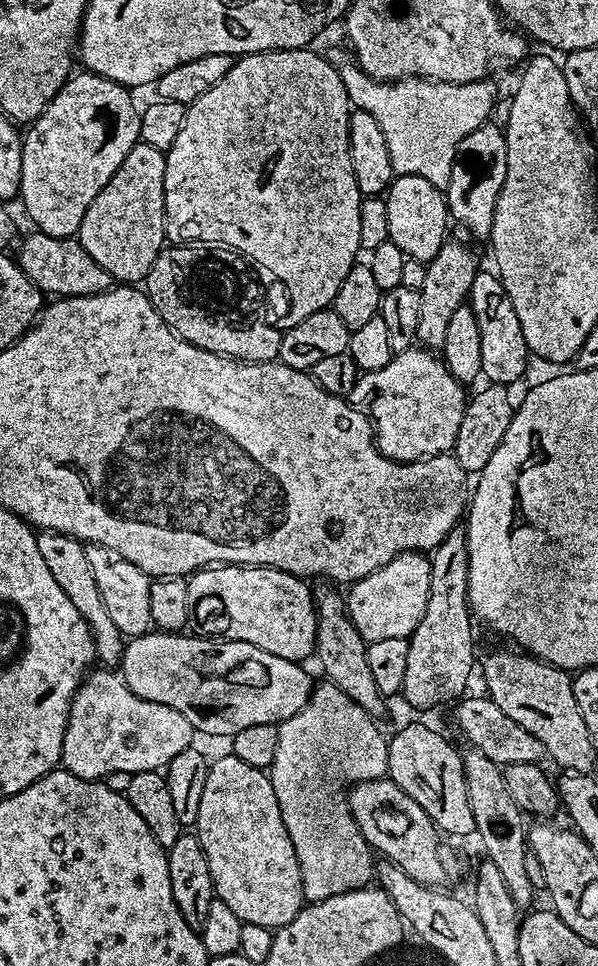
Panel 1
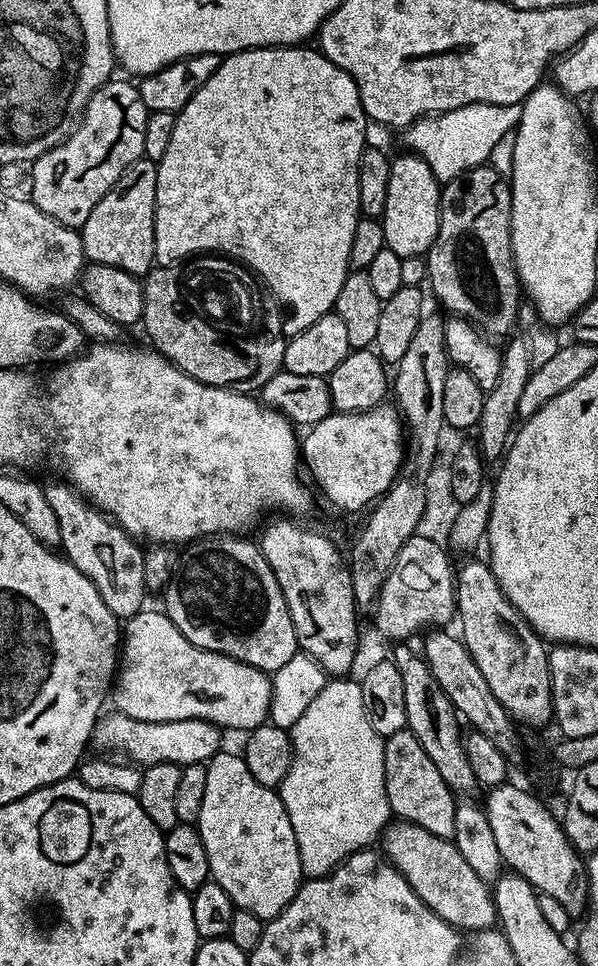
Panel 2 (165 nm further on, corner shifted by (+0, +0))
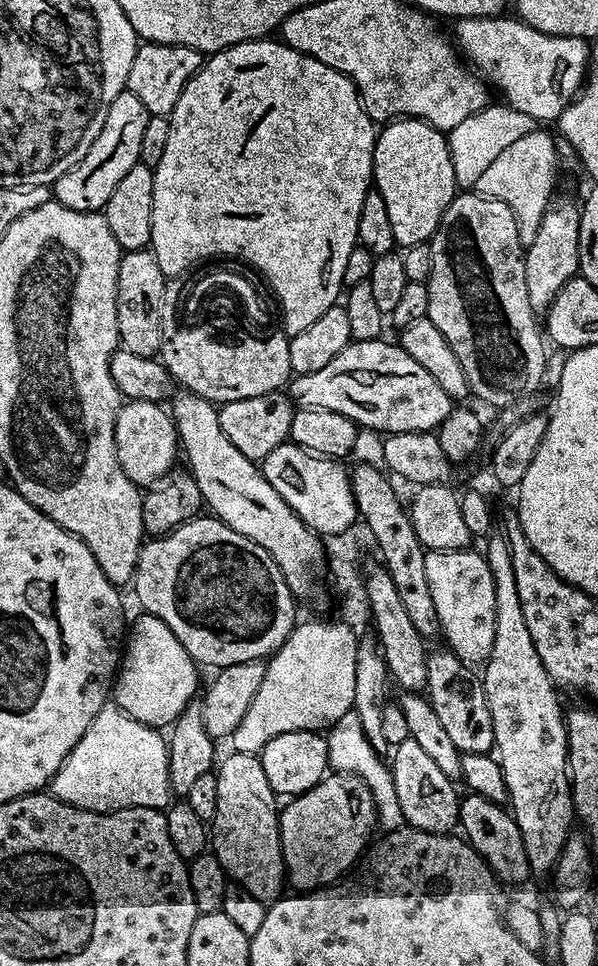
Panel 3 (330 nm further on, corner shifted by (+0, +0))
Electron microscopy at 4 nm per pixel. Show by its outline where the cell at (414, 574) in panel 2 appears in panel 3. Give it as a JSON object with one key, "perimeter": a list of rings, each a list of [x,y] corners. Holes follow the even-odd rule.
{"perimeter":[[[473,550],[459,552],[425,551],[426,581],[429,582],[430,596],[436,607],[443,639],[448,639],[447,647],[469,666],[483,665],[494,646],[494,626],[496,625],[496,602],[494,596],[494,578],[490,566],[483,555]]]}

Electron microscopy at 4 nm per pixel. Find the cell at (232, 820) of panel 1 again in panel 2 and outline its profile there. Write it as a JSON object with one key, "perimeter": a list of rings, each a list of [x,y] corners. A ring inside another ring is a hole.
{"perimeter":[[[217,751],[206,764],[206,794],[202,794],[202,810],[198,827],[200,837],[206,846],[208,871],[211,879],[216,881],[226,894],[230,894],[232,903],[250,914],[258,914],[262,921],[273,920],[298,894],[305,879],[302,862],[298,854],[298,842],[294,838],[294,826],[290,826],[290,814],[280,800],[276,788],[267,788],[250,774],[243,755],[232,752]]]}

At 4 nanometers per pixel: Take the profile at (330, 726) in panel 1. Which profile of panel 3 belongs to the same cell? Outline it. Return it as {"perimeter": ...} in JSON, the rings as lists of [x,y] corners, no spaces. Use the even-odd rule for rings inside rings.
{"perimeter":[[[356,711],[338,718],[338,722],[331,725],[326,736],[328,742],[328,763],[337,773],[357,776],[372,792],[372,801],[376,807],[376,819],[379,827],[384,830],[399,828],[404,824],[402,806],[398,806],[398,794],[394,794],[394,778],[391,767],[375,752],[374,744],[368,740],[363,732],[362,723]]]}

